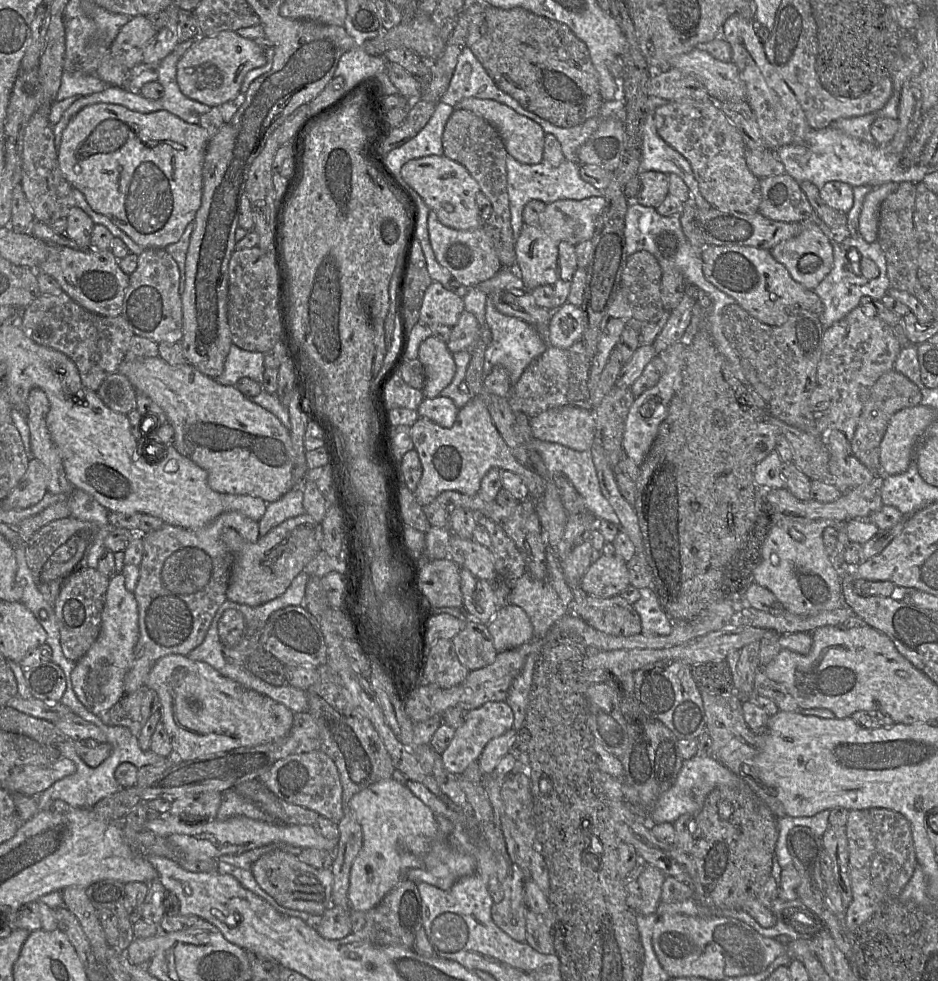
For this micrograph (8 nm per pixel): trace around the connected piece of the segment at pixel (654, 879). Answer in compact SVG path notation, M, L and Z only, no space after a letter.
M647 864L637 881L641 888L639 906L636 914L650 915L656 913L661 902L662 885L666 875L657 867Z

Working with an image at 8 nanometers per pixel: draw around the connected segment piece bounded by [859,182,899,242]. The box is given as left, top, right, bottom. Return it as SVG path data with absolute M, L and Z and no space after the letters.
M888 182L866 194L859 217L859 230L867 242L877 242L881 204L898 186L899 183Z

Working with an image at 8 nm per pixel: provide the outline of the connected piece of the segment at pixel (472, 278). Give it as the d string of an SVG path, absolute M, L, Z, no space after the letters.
M432 210L429 211L427 224L430 243L437 261L451 273L459 284L477 286L492 278L503 268L492 240L483 227L472 230L450 228L443 225Z

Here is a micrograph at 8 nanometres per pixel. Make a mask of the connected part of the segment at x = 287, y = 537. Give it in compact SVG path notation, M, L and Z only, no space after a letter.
M310 515L290 518L255 542L246 541L233 528L225 528L221 539L234 556L227 599L248 606L259 606L282 595L294 578L321 551L323 528Z

